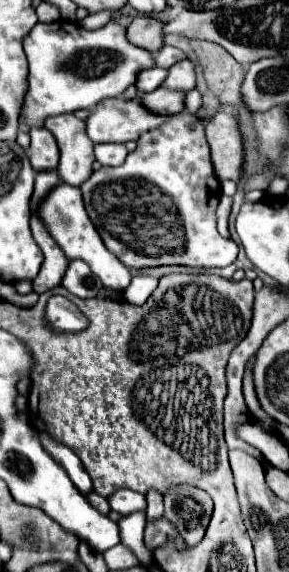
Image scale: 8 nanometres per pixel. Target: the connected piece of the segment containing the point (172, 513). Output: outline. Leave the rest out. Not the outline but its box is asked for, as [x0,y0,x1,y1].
[165,485,213,545]

